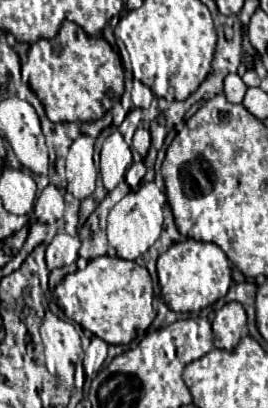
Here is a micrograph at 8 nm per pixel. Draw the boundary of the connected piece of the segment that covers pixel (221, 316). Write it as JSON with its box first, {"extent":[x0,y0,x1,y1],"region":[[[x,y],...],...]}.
{"extent":[213,301,247,351],"region":[[[237,301],[225,303],[213,319],[215,347],[227,349],[227,351],[233,349],[239,343],[245,325],[247,325],[247,315],[245,315],[243,305],[237,303]]]}

